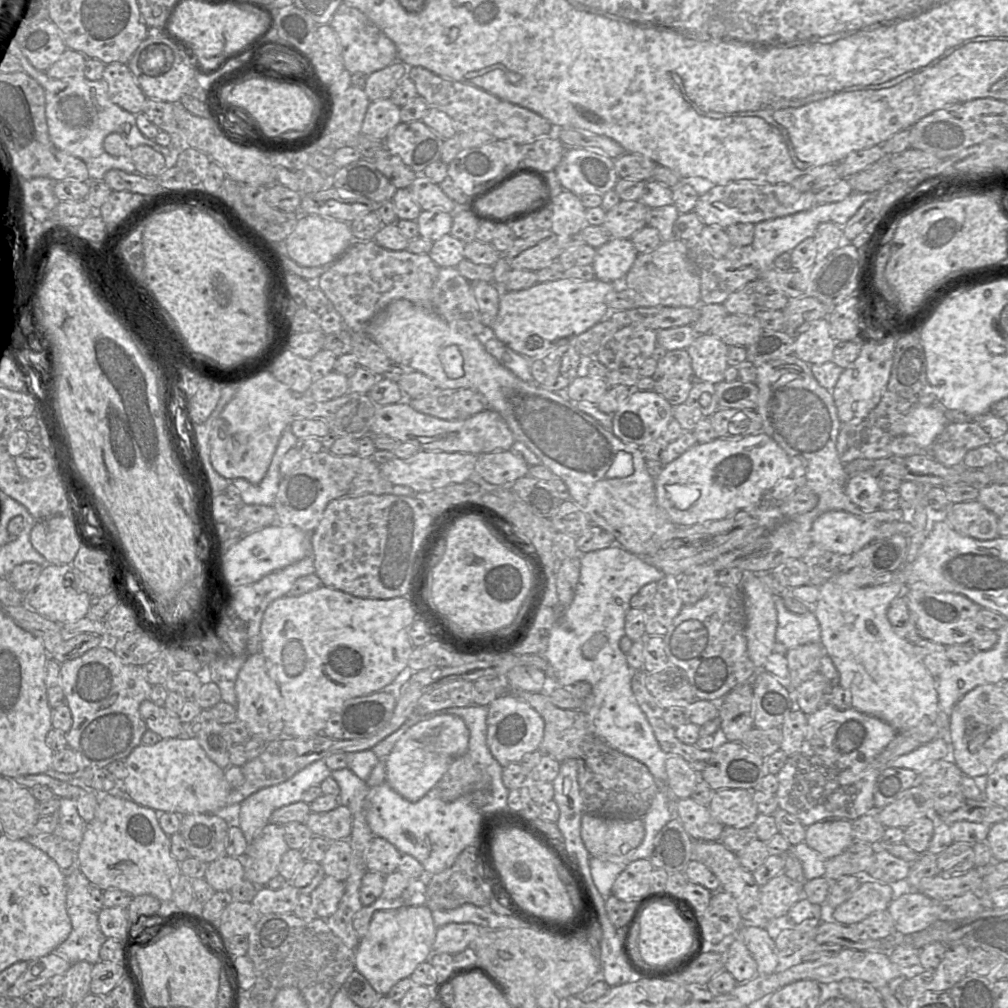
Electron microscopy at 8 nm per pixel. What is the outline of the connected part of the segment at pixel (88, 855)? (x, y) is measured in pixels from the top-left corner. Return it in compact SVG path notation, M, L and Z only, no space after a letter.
M108 792L105 794L98 795L99 801L94 818L89 823L87 823L83 838L80 844L77 846L76 859L79 870L88 879L92 886L97 887L102 891L119 890L126 892L127 894L133 897L138 895L149 894L158 898L161 902L170 902L172 899L173 891L175 889L175 885L177 885L178 878L182 873L180 871L180 862L178 862L171 853L170 836L162 830L158 821L159 814L167 812L156 812L151 808L141 806L126 797L123 793Z

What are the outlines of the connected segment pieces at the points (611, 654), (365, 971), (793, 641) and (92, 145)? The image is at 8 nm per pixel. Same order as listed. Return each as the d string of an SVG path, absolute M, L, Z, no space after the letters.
M608 547L592 552L585 553L580 558L580 577L577 584L575 596L573 598L572 603L564 610L563 614L561 615L561 618L558 620L558 622L555 624L554 628L551 631L548 646L543 654L544 658L547 660L549 664L549 668L545 672L546 677L551 677L554 682L557 683L560 687L566 687L571 686L573 684L576 684L578 682L588 682L592 686L591 694L583 699L583 706L580 709L580 711L583 711L590 717L591 723L594 725L594 732L595 734L602 739L604 742L606 742L609 746L612 748L618 750L619 752L630 756L639 762L643 763L651 772L653 775L655 781L657 782L658 788L664 789L665 784L667 784L667 778L666 778L666 760L668 758L668 755L665 754L655 735L653 732L653 729L651 725L649 724L645 714L640 709L631 689L631 679L633 676L633 673L636 671L632 669L626 660L626 654L624 654L620 647L619 642L621 638L625 635L625 616L628 612L630 607L630 600L631 598L646 584L651 582L658 582L660 579L662 579L665 574L660 571L659 569L655 568L654 566L645 563L640 557L637 555L634 555L628 551L626 551L624 548L618 548L618 547Z
M426 905L378 911L355 949L355 970L368 980L380 996L385 996L393 985L409 978L420 963L429 960L436 931L432 911Z
M772 596L777 611L777 629L775 640L787 650L809 643L820 643L821 629L812 610L804 615L797 615L784 606L778 596Z
M17 37L16 41L10 43L9 46L10 55L15 55L19 58L22 70L35 79L44 89L46 122L50 139L54 145L58 149L80 158L86 164L89 178L92 180L104 179L105 174L111 169L119 169L126 173L136 173L136 167L132 161L132 151L131 157L112 156L105 151L103 141L110 133L121 134L131 148L135 148L139 145L148 145L150 147L152 146L152 140L145 137L137 127L135 114L122 109L111 101L108 95L108 85L106 81L103 79L91 81L85 76L73 76L63 79L51 78L46 72L41 72L35 69L30 62L20 54L17 45Z

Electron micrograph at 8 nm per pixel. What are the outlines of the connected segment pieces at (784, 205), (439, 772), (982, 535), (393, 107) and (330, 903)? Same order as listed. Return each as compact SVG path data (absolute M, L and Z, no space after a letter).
M740 180L725 185L715 185L699 196L694 212L706 226L727 228L736 223L758 224L802 211L817 205L816 193L802 192L793 184L772 184L752 180Z
M440 714L419 721L396 742L385 759L386 783L405 799L416 802L432 790L451 763L467 752L470 732L464 720Z
M977 500L951 504L946 513L946 521L956 532L977 540L999 536L998 518Z
M391 99L370 102L361 133L378 140L385 140L392 129L401 122L400 107Z
M325 876L309 894L317 917L327 919L337 910L345 893L345 883L332 876Z

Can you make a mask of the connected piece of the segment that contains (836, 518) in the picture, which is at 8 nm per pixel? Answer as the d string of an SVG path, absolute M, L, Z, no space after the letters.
M828 511L812 524L812 545L849 557L876 538L877 524L844 511Z

